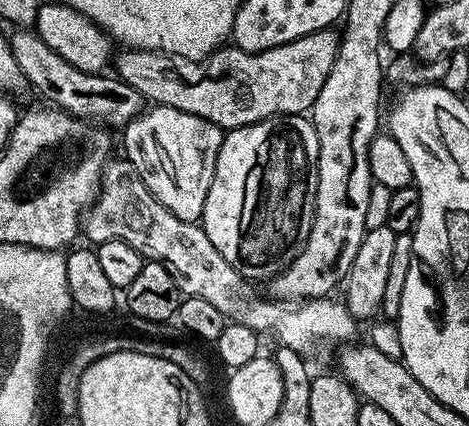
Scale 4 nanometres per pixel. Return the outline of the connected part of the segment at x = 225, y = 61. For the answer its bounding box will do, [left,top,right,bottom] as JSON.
[112,29,339,129]

